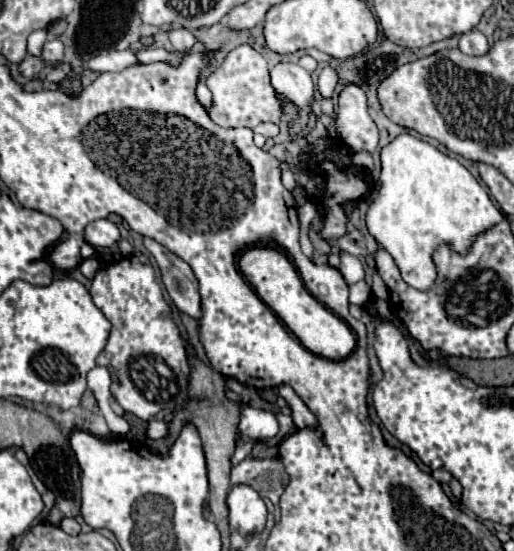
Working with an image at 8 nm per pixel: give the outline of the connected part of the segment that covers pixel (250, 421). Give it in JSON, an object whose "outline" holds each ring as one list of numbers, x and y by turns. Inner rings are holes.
{"outline":[[244,406,240,412,240,424,238,424,240,438,248,440,268,440,278,434,278,420,272,412]]}

